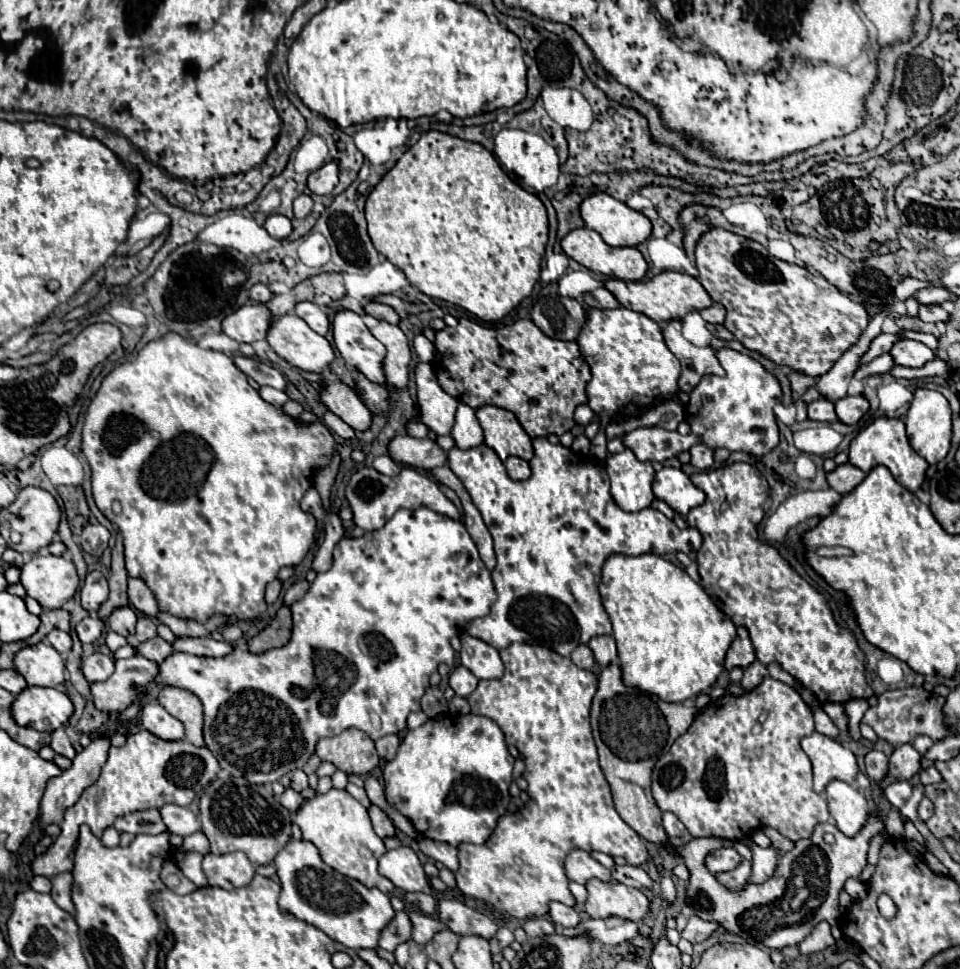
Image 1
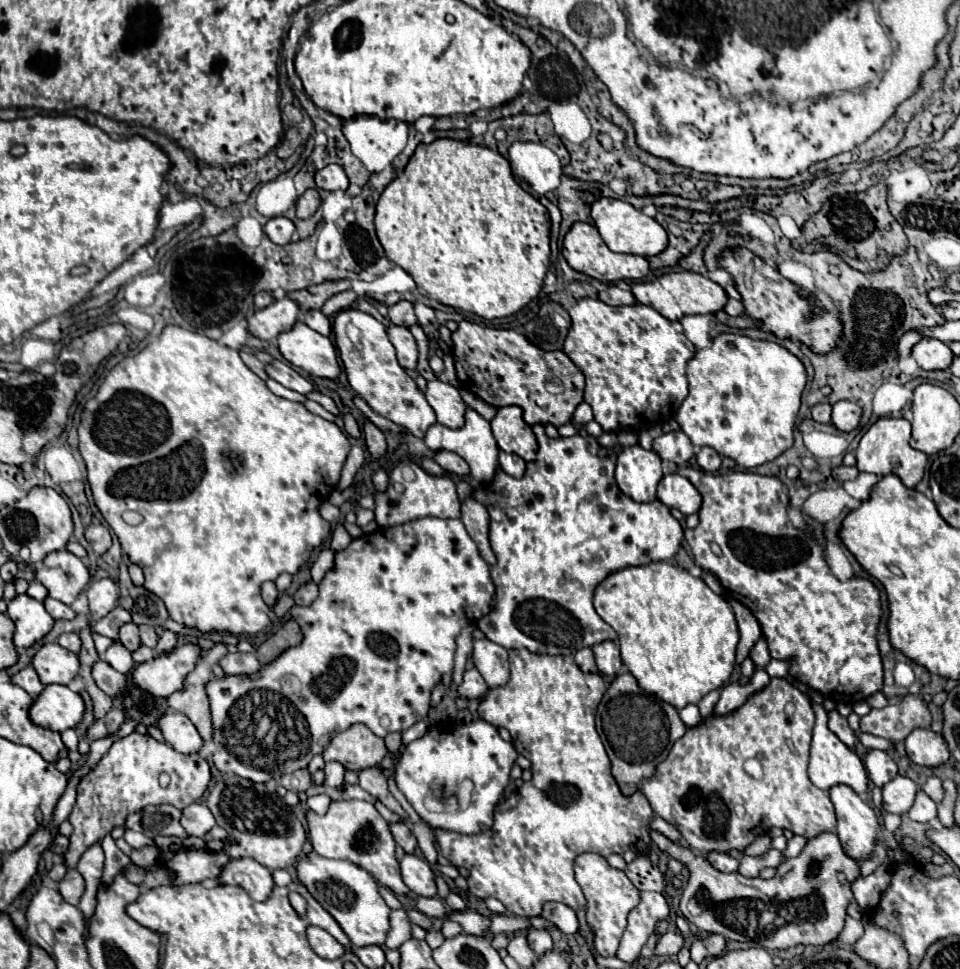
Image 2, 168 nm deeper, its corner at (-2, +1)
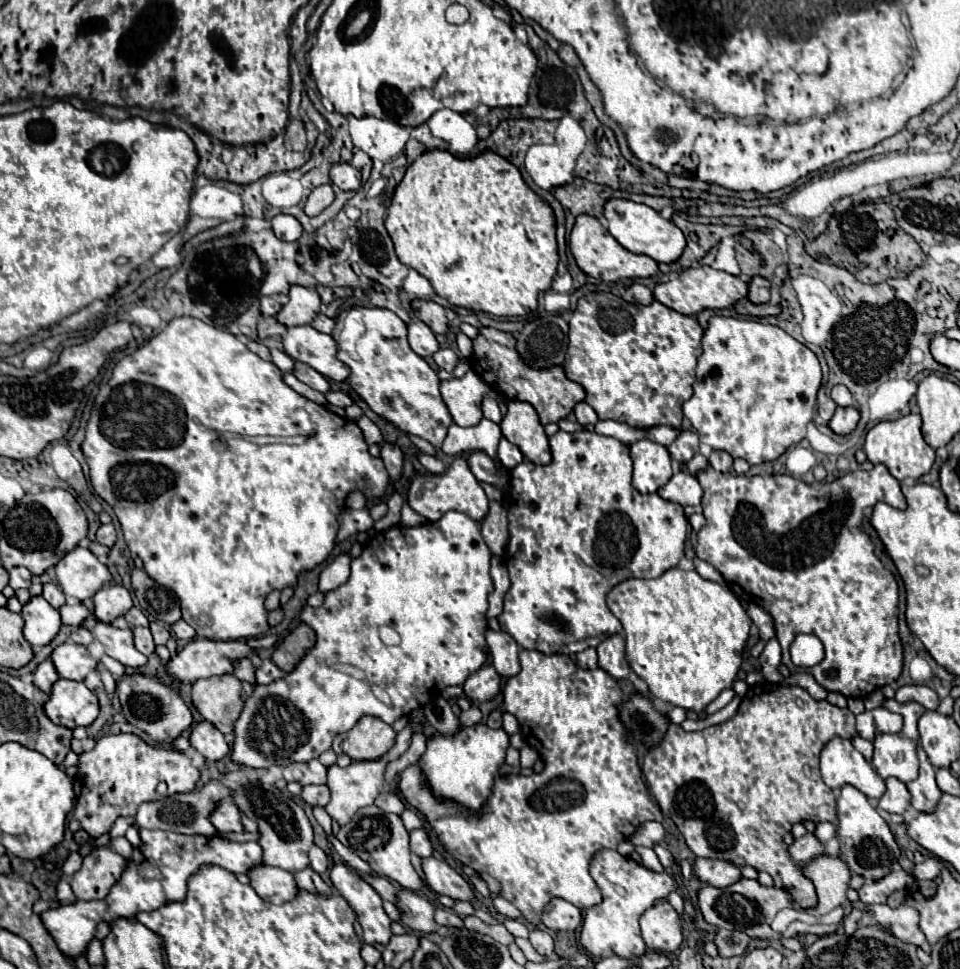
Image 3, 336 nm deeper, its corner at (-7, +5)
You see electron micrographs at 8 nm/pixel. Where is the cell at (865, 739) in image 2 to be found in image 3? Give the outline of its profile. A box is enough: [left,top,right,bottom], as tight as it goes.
[907,748,941,812]

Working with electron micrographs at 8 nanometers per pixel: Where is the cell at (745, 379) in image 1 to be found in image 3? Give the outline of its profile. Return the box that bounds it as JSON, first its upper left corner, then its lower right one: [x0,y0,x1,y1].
[683,314,821,464]

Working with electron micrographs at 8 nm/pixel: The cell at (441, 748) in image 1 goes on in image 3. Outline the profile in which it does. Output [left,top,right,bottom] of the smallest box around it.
[419,724,509,812]

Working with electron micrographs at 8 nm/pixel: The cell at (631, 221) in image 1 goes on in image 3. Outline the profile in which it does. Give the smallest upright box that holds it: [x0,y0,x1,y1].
[605,200,687,264]

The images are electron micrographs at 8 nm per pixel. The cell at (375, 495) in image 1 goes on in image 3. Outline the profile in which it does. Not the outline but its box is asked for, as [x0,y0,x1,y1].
[407,458,489,522]

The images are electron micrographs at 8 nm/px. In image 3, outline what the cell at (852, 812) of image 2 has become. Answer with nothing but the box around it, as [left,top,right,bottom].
[837,786,899,882]

